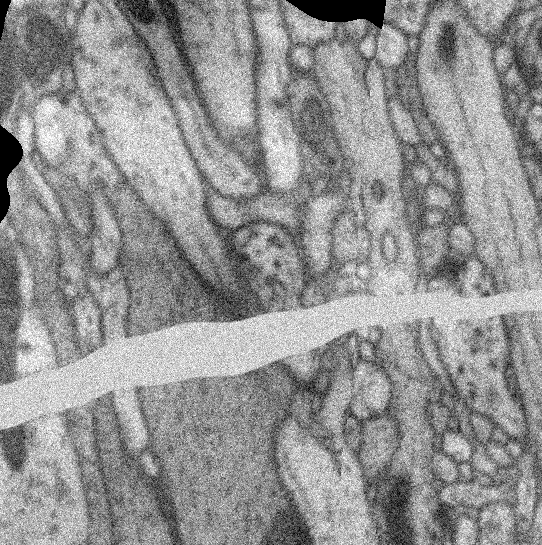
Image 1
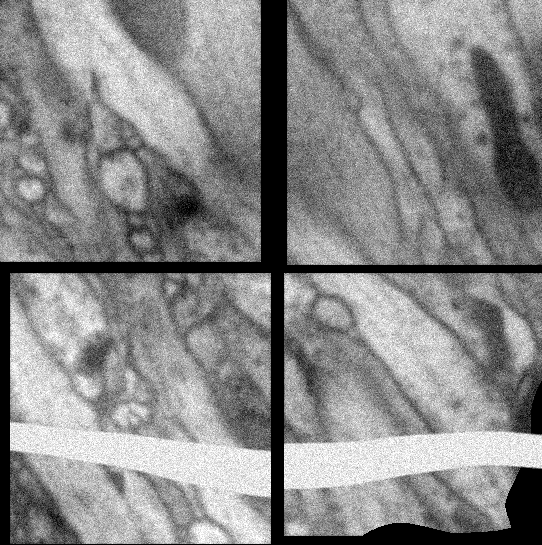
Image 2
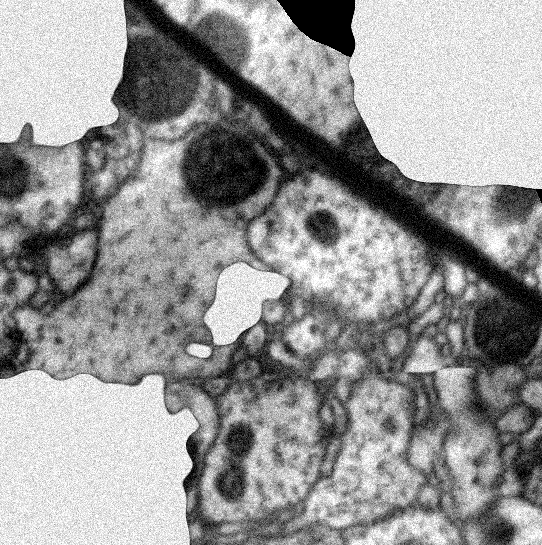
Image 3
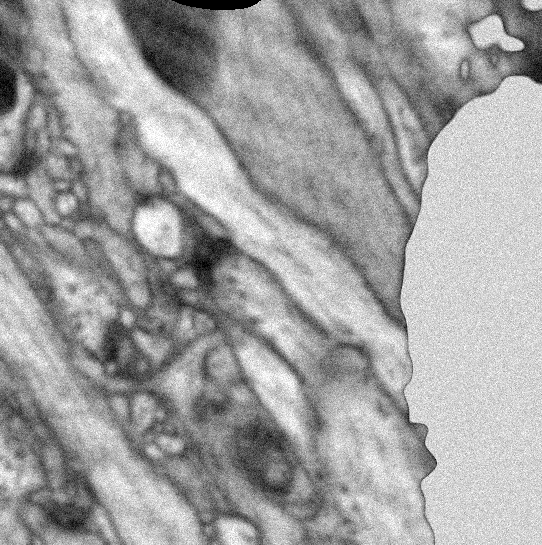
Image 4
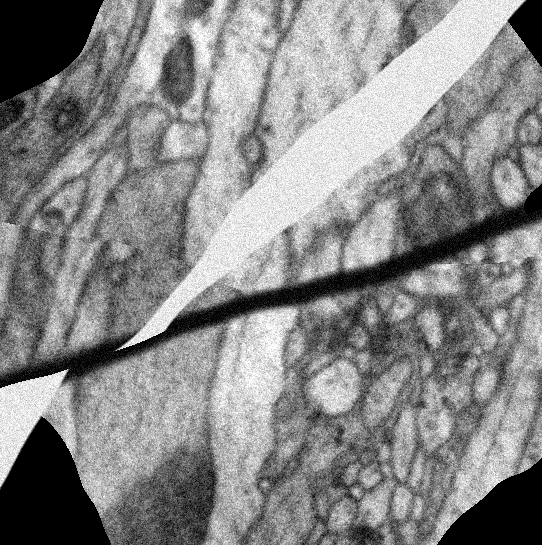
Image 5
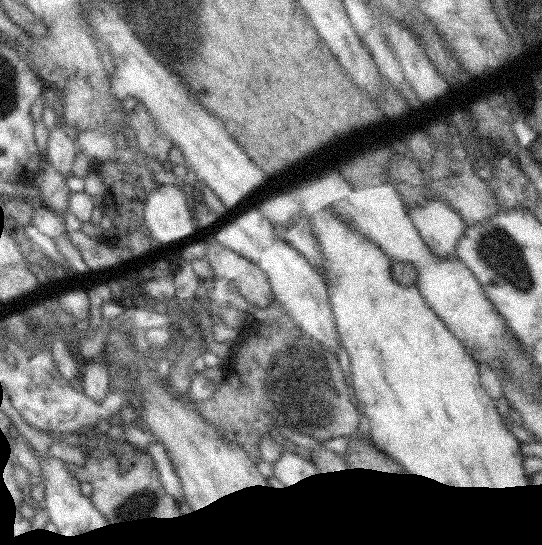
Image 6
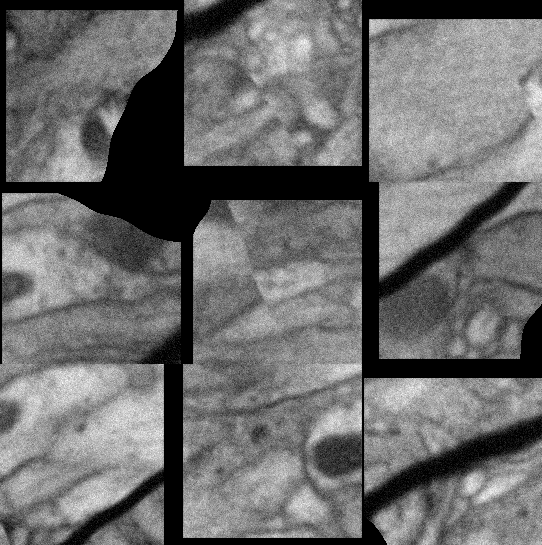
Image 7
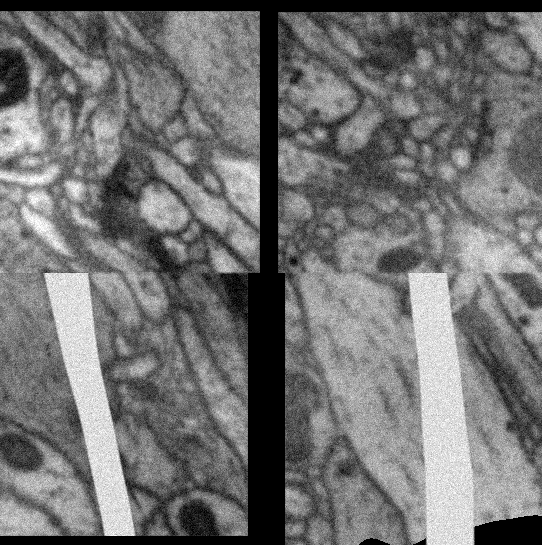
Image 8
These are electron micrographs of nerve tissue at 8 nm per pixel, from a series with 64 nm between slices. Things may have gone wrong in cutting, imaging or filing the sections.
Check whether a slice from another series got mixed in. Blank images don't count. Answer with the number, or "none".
3

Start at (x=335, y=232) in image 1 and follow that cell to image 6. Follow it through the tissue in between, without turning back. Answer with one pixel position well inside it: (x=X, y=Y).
(x=251, y=284)

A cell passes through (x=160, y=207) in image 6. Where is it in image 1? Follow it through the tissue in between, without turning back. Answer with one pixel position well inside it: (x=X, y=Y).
(x=370, y=393)

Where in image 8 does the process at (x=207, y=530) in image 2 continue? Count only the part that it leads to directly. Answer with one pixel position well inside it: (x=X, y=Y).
(x=293, y=501)

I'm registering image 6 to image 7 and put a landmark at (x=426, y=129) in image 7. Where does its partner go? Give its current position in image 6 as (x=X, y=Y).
(x=234, y=79)

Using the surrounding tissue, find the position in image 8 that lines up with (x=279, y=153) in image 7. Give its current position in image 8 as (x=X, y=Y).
(x=318, y=94)

